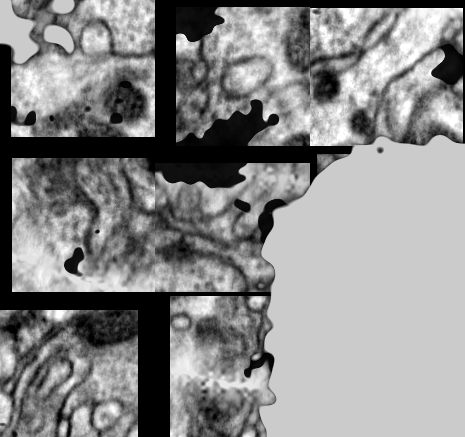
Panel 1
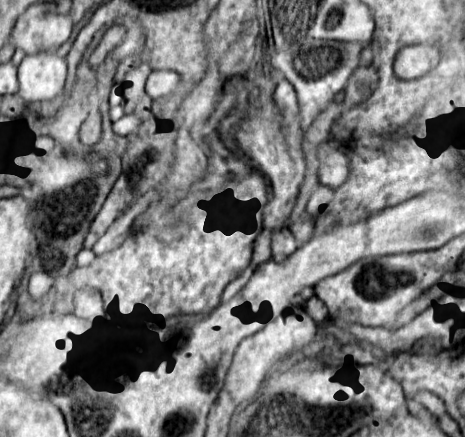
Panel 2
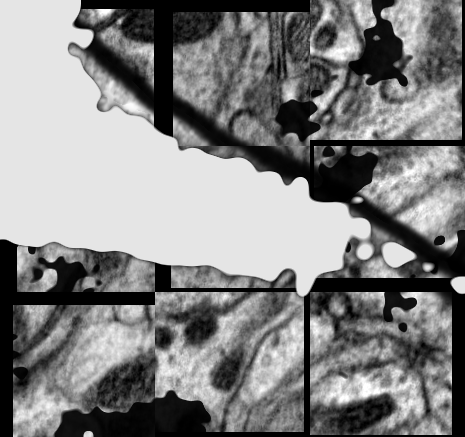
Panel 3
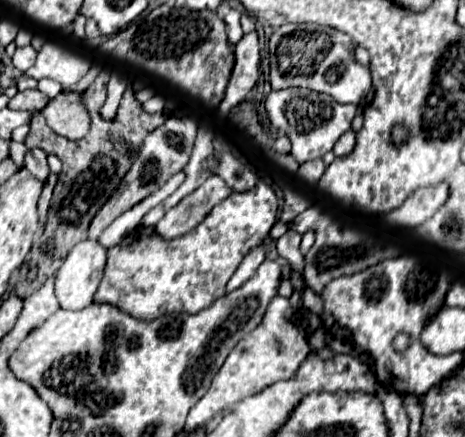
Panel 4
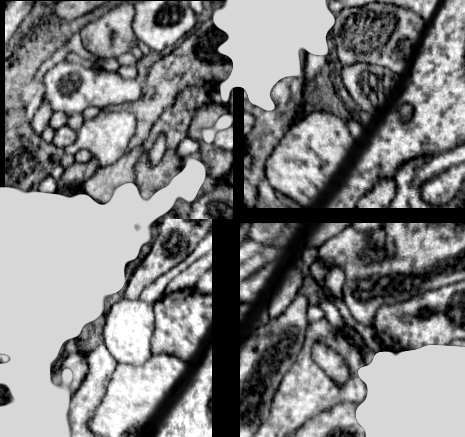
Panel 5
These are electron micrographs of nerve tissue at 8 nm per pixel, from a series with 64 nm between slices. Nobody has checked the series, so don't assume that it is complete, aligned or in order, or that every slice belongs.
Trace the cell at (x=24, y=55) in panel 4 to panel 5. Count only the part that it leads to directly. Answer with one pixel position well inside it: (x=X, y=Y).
(x=66, y=136)

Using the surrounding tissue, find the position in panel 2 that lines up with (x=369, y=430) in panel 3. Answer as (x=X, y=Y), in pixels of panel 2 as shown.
(x=355, y=429)

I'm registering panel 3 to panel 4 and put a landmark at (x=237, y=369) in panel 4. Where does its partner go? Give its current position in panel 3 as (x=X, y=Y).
(x=269, y=360)

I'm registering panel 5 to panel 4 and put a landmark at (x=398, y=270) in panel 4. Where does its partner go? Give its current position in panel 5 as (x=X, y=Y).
(x=441, y=298)

